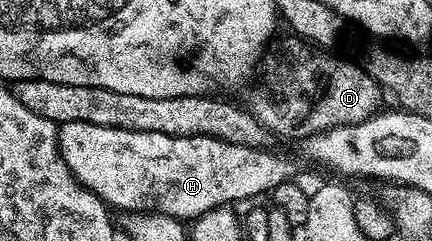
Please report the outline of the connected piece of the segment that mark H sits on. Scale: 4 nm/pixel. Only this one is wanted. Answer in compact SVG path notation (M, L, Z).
M80 121L62 122L57 132L59 154L65 159L71 174L115 211L164 213L166 217L194 219L214 209L234 206L234 201L270 194L282 181L290 181L296 176L294 163L285 154L274 153L271 147L258 149L213 137L174 137Z

